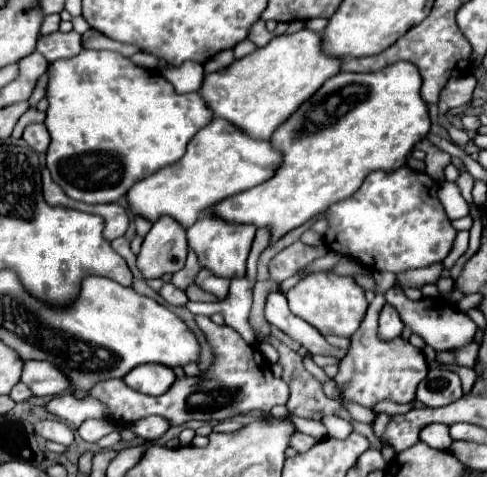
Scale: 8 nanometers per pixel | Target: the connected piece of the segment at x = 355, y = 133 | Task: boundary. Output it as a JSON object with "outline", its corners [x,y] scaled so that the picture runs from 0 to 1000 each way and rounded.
{"outline":[[[846,132],[797,136],[772,153],[694,153],[678,161],[632,212],[624,212],[591,254],[571,266],[554,300],[579,321],[579,342],[563,371],[522,396],[468,413],[431,434],[431,447],[456,463],[542,476],[554,488],[554,514],[579,501],[591,484],[637,463],[678,430],[727,409],[760,358],[805,358],[834,342],[834,325],[854,296],[871,291],[883,275],[883,245],[875,216],[862,203],[862,153]]]}

